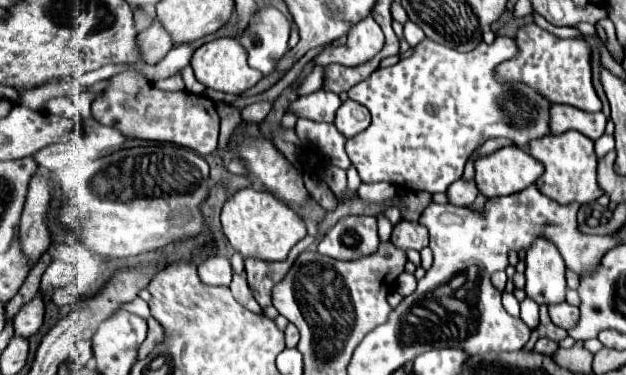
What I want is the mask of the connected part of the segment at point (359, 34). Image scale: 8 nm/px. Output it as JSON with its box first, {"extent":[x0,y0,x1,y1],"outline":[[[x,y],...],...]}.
{"extent":[314,16,384,66],"outline":[[[366,16],[366,20],[360,20],[346,34],[346,42],[342,46],[330,44],[318,56],[314,56],[314,64],[326,66],[338,62],[344,66],[358,66],[370,60],[376,52],[380,52],[382,46],[384,46],[384,34],[380,26],[374,22],[372,16]]]}

